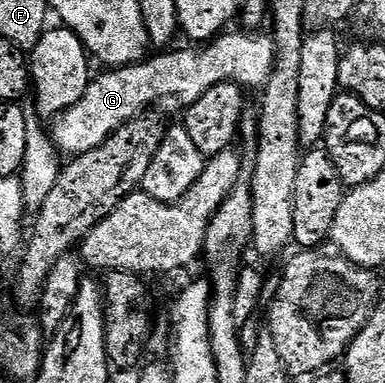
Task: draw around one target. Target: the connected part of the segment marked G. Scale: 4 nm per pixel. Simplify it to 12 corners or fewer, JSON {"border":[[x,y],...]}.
{"border":[[222,33],[96,75],[54,119],[69,156],[151,104],[188,106],[225,81],[263,88],[277,41]]}

